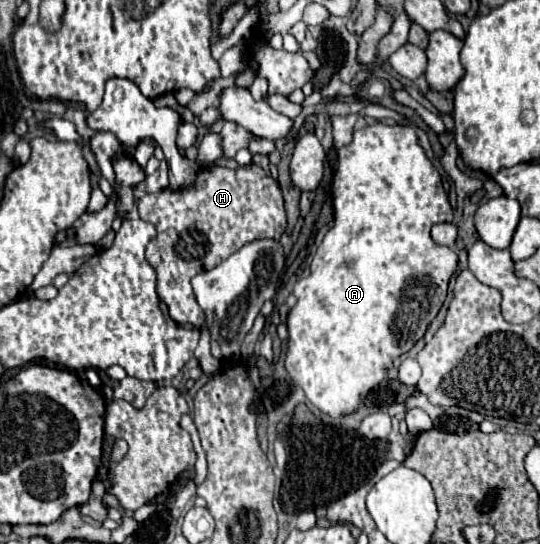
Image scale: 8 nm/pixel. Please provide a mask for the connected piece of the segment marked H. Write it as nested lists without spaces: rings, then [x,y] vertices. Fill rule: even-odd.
[[[223,166],[201,168],[195,184],[175,190],[145,194],[137,200],[141,220],[157,228],[157,236],[147,244],[147,260],[157,272],[157,294],[167,304],[169,316],[177,324],[203,326],[203,312],[195,302],[189,280],[203,270],[211,270],[229,254],[257,238],[273,238],[279,242],[285,232],[283,194],[275,178],[261,166],[229,170]]]

